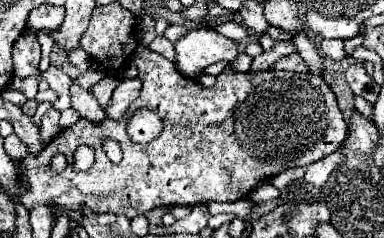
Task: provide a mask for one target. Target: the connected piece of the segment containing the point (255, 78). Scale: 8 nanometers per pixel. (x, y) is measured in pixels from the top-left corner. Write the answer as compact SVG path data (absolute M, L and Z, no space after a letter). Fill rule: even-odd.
M138 46L134 56L134 65L143 87L127 114L132 115L142 108L156 110L164 122L160 136L148 144L136 144L126 136L127 117L118 122L108 118L102 126L96 126L84 118L78 120L74 126L58 132L40 152L36 152L36 156L26 156L24 160L16 162L16 202L20 202L26 210L34 210L36 206L46 204L66 210L90 208L94 214L122 214L126 218L134 218L160 206L170 208L208 202L236 202L240 198L248 198L260 182L270 180L288 168L306 166L328 156L330 152L338 150L348 136L348 124L342 118L336 94L318 74L294 74L280 70L238 72L228 64L226 70L218 76L218 82L212 88L204 88L200 82L180 76L174 62L148 50L146 46ZM104 138L112 138L120 144L124 158L118 164L108 160L102 148ZM80 146L90 146L96 154L92 168L86 172L78 172L74 168L74 152ZM56 152L62 152L68 158L68 168L64 174L52 176L46 168Z

